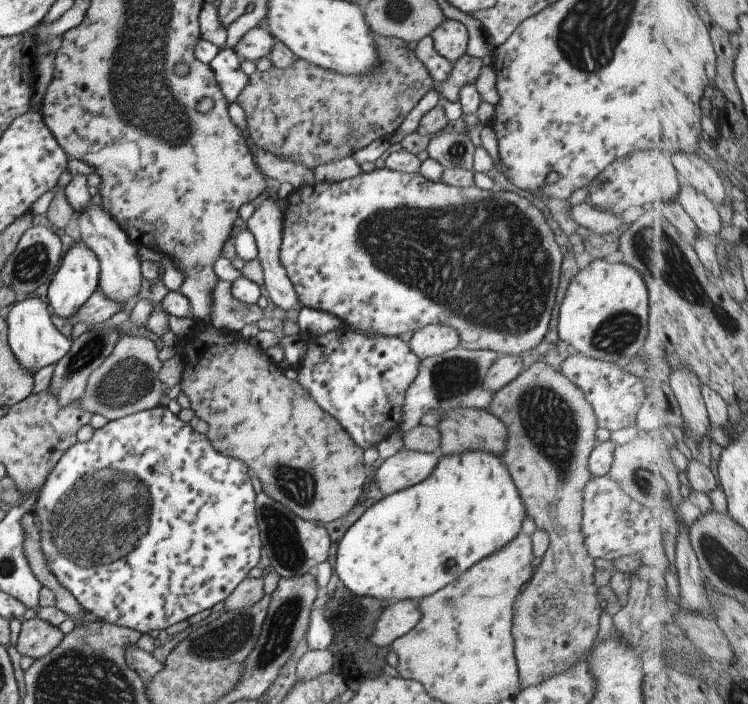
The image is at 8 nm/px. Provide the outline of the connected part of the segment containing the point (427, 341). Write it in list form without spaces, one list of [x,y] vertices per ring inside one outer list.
[[[432,324],[416,330],[406,343],[411,352],[422,359],[441,354],[458,345],[457,332],[444,324]]]

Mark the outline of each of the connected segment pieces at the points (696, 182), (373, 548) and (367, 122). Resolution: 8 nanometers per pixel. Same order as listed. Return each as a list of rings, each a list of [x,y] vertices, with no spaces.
[[[676,152],[672,160],[680,175],[681,184],[693,186],[716,205],[725,202],[727,190],[717,170],[702,157],[701,153]]]
[[[471,450],[471,452],[461,452],[461,454],[451,454],[451,456],[440,455],[437,460],[437,466],[429,472],[429,476],[406,488],[394,492],[391,495],[384,496],[369,506],[361,516],[344,532],[343,536],[337,543],[335,552],[335,574],[342,586],[345,586],[351,594],[355,596],[371,596],[371,598],[379,598],[379,600],[387,600],[389,602],[402,600],[419,600],[427,594],[433,594],[435,590],[439,590],[441,586],[449,584],[453,578],[457,578],[463,570],[467,570],[473,562],[479,562],[481,558],[501,550],[505,544],[509,544],[517,534],[521,533],[521,523],[525,517],[526,510],[521,500],[521,496],[513,484],[509,472],[502,460],[489,454],[485,450]]]
[[[372,35],[373,44],[375,44],[375,48],[377,48],[377,54],[379,54],[379,60],[381,60],[381,66],[375,70],[375,72],[371,72],[371,74],[365,74],[365,76],[347,76],[347,74],[337,74],[337,72],[331,72],[331,70],[325,70],[325,68],[321,68],[321,66],[315,66],[315,64],[311,64],[311,62],[307,62],[305,60],[301,60],[296,58],[293,64],[289,64],[287,68],[278,69],[271,65],[265,71],[257,71],[255,70],[253,73],[247,76],[247,86],[237,94],[237,98],[235,98],[235,102],[239,104],[241,109],[244,112],[246,127],[248,129],[248,134],[251,140],[254,142],[254,145],[259,150],[267,150],[269,154],[273,154],[275,158],[283,158],[283,160],[289,160],[289,162],[295,162],[295,164],[301,164],[303,168],[307,168],[307,170],[313,170],[317,168],[317,166],[321,166],[321,164],[329,164],[329,162],[333,162],[333,160],[339,160],[339,158],[343,158],[343,156],[353,156],[357,150],[361,150],[371,142],[376,139],[379,140],[388,140],[393,135],[393,131],[397,130],[397,127],[401,122],[403,122],[403,118],[407,115],[407,112],[419,102],[419,99],[423,94],[426,94],[429,90],[434,88],[433,78],[429,76],[429,72],[427,72],[427,68],[415,58],[415,52],[413,50],[407,50],[407,42],[405,40],[399,40],[399,38],[391,37],[391,36],[376,36]]]

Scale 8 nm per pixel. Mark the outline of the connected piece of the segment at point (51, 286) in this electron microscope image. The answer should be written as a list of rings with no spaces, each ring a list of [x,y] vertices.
[[[75,242],[64,253],[59,266],[56,268],[52,278],[45,285],[46,287],[46,300],[50,312],[55,314],[57,318],[62,320],[62,323],[71,318],[81,304],[91,296],[97,289],[97,278],[99,274],[99,260],[95,258],[95,254],[85,248],[83,242]]]

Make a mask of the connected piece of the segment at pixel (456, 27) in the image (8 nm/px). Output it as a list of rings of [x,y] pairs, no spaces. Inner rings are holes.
[[[445,18],[431,34],[431,42],[435,52],[448,60],[450,63],[455,62],[466,54],[467,48],[467,31],[465,25],[459,21]]]

